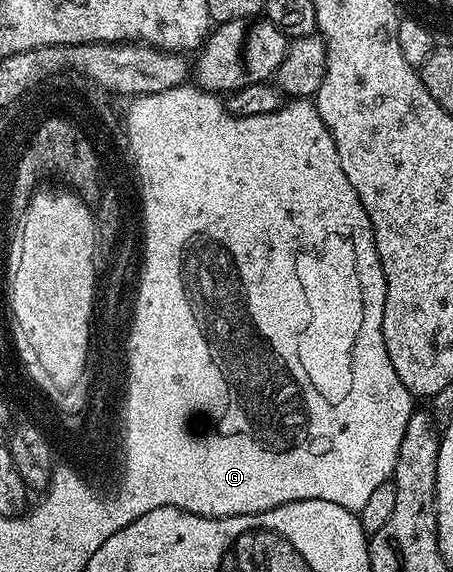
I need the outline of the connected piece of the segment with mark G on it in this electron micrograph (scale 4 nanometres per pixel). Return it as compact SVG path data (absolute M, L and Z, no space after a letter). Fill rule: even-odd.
M192 84L175 86L163 94L141 94L131 99L130 106L130 148L134 174L138 179L138 192L144 199L152 202L152 236L154 236L154 252L152 252L152 282L146 282L146 302L144 302L144 320L136 320L136 364L144 366L144 382L136 388L136 396L132 404L127 406L127 424L130 440L136 448L134 452L134 484L136 484L136 502L128 504L124 510L130 520L138 520L144 516L144 509L151 505L181 506L188 505L195 514L203 514L205 518L225 518L235 514L257 514L275 506L298 500L330 500L330 504L342 504L342 508L359 512L366 500L374 494L374 490L383 482L393 477L398 448L402 444L402 436L406 436L406 424L414 409L414 396L398 380L398 372L394 372L394 364L390 364L390 356L386 352L386 340L382 336L382 316L386 304L386 280L382 272L380 257L376 251L376 241L370 220L366 216L366 208L362 208L362 200L358 200L358 192L354 192L354 184L346 180L346 172L342 172L342 164L338 164L338 148L334 148L334 140L322 120L318 116L315 105L308 100L292 100L278 112L270 112L266 116L246 116L239 118L228 112L227 105L220 102L215 93L201 90Z

